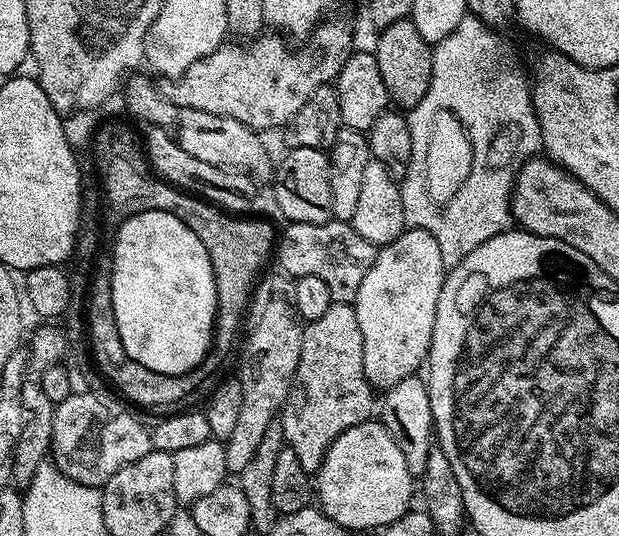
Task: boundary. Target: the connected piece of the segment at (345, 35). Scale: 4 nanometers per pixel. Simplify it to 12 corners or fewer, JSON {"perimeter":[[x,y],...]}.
{"perimeter":[[348,22],[294,52],[226,42],[162,79],[175,106],[284,129],[351,54]]}

